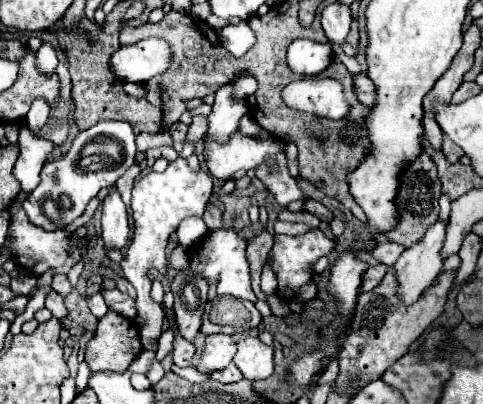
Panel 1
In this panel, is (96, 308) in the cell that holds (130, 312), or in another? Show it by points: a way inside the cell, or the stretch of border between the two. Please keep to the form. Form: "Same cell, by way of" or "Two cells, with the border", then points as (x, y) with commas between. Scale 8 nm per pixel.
Two cells, with the border (101, 292), (102, 298), (104, 298), (104, 300), (106, 301), (106, 304), (108, 305), (109, 309)

